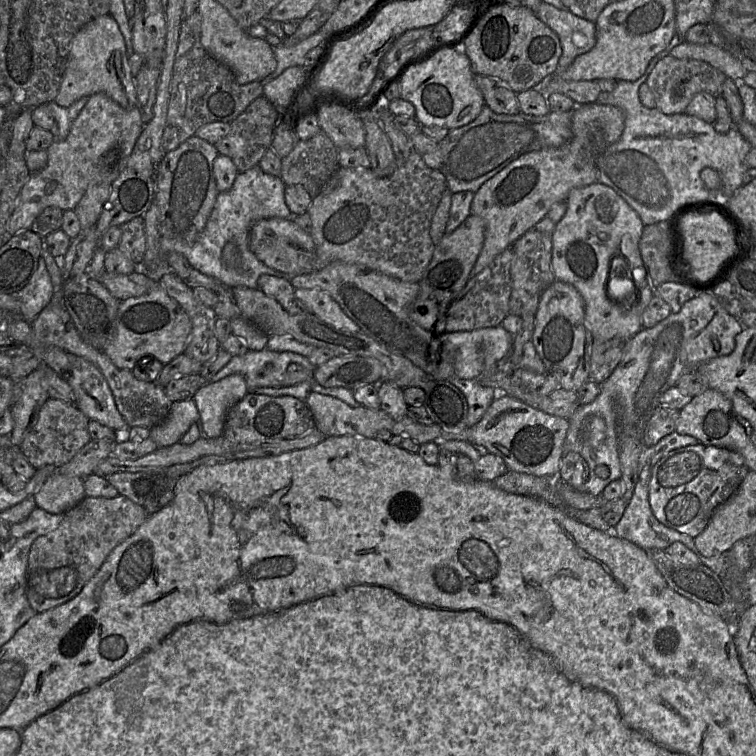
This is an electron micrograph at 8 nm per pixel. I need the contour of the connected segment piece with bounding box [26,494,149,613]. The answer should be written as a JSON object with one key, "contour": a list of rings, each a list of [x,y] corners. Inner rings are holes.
{"contour":[[[120,494],[114,498],[86,497],[64,513],[59,526],[48,534],[39,536],[30,548],[26,594],[33,610],[41,613],[74,598],[98,572],[111,551],[130,537],[148,517],[149,514],[143,506]]]}

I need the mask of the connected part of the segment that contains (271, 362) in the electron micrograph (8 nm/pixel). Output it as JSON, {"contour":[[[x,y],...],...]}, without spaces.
{"contour":[[[266,347],[258,351],[249,350],[243,355],[232,356],[230,361],[210,378],[210,382],[217,382],[228,375],[238,373],[245,378],[248,391],[259,387],[293,386],[287,385],[286,379],[286,370],[292,363],[299,364],[307,369],[312,368],[307,357],[291,351],[275,352]]]}

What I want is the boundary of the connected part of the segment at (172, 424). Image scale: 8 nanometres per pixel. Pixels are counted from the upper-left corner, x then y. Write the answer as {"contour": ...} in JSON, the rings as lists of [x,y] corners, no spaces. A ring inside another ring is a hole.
{"contour":[[[193,398],[173,402],[168,415],[150,428],[149,437],[158,448],[180,442],[191,425],[199,422],[199,412]]]}

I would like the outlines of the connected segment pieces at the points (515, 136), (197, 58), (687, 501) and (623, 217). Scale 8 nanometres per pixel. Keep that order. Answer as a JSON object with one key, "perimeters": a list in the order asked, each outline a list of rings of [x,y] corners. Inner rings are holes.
{"perimeters":[[[[484,105],[478,117],[469,124],[449,131],[447,136],[438,142],[443,162],[440,171],[447,181],[447,188],[452,193],[461,191],[477,192],[480,187],[508,164],[522,155],[546,148],[558,148],[568,143],[573,136],[571,129],[572,111],[553,112],[544,116],[533,116],[524,113],[516,115],[497,114]]],[[[198,10],[181,22],[178,48],[170,82],[167,118],[162,135],[162,148],[165,152],[175,149],[186,139],[195,135],[195,131],[206,123],[213,121],[231,123],[256,98],[263,95],[261,81],[239,84],[232,70],[204,49],[201,44],[201,24],[202,17]]],[[[690,445],[663,455],[652,468],[649,503],[656,519],[692,538],[708,525],[715,509],[730,498],[750,471],[744,457],[713,445]]],[[[595,182],[585,187],[572,189],[566,198],[567,210],[556,223],[552,233],[552,269],[557,280],[573,285],[581,294],[585,306],[585,325],[595,340],[628,340],[642,327],[642,313],[654,296],[649,274],[643,264],[639,241],[644,225],[639,215],[611,187]],[[609,279],[631,280],[634,292],[624,298],[613,300],[608,295]]]]}

